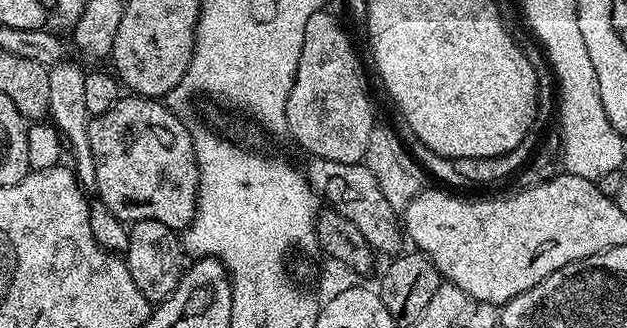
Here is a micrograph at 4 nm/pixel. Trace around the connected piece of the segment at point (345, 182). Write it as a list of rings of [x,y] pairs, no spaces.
[[[310,156],[304,165],[306,181],[312,186],[312,190],[329,207],[335,208],[348,222],[356,225],[356,230],[364,234],[368,246],[375,253],[393,258],[403,251],[404,228],[400,223],[399,213],[390,205],[388,198],[384,198],[376,178],[372,178],[372,170],[368,170],[365,163],[349,164],[348,162],[332,162],[328,158]]]

